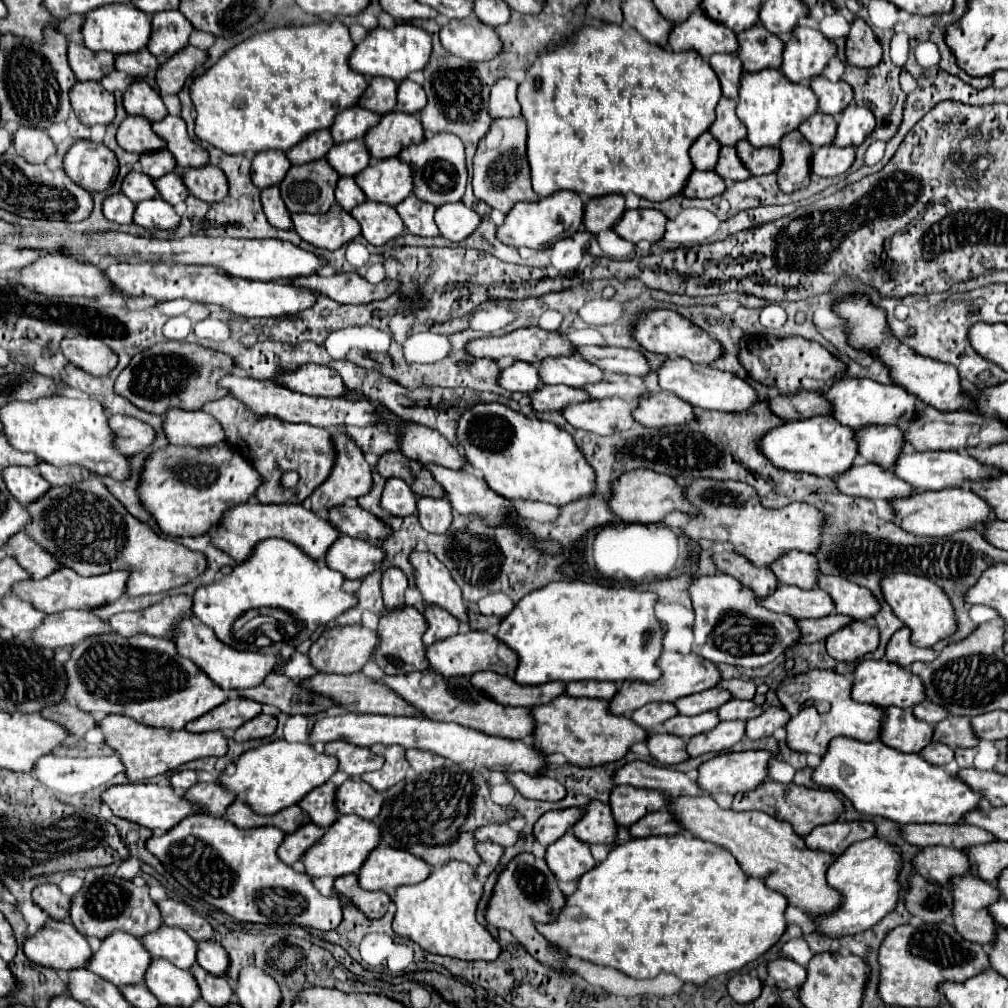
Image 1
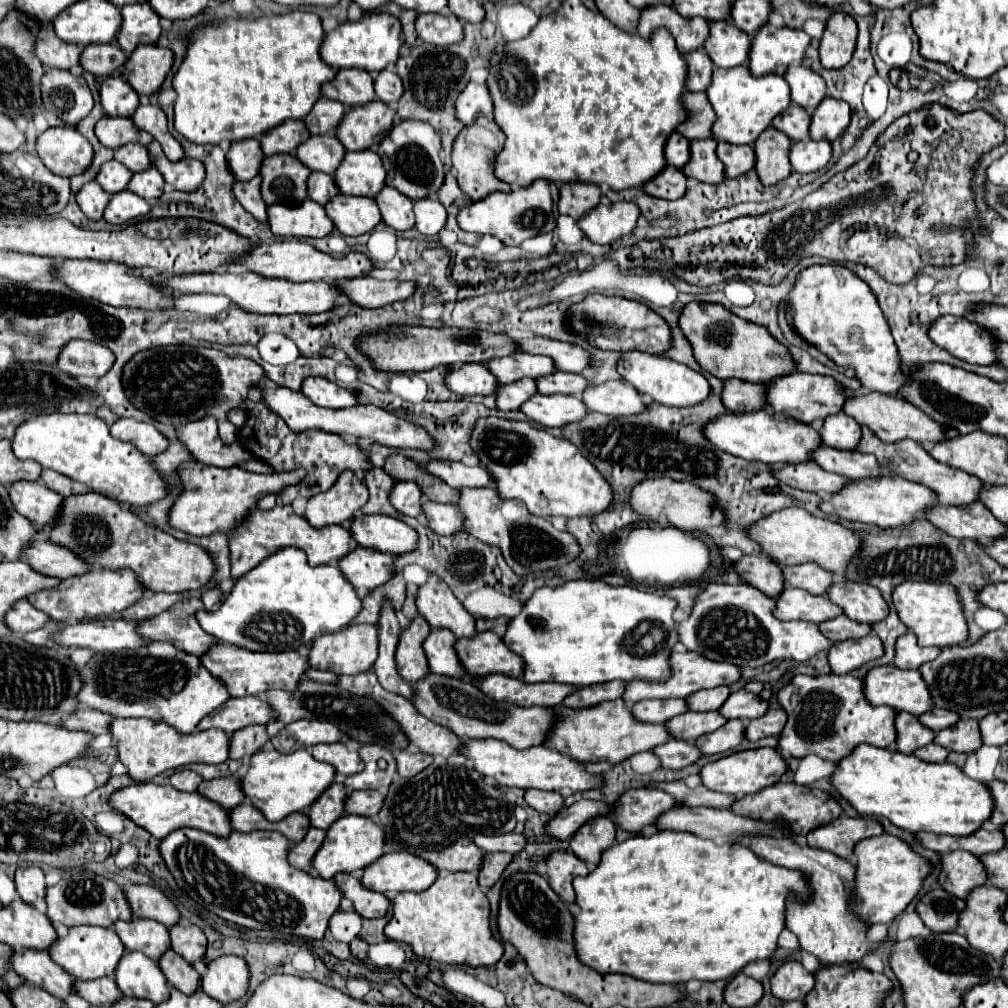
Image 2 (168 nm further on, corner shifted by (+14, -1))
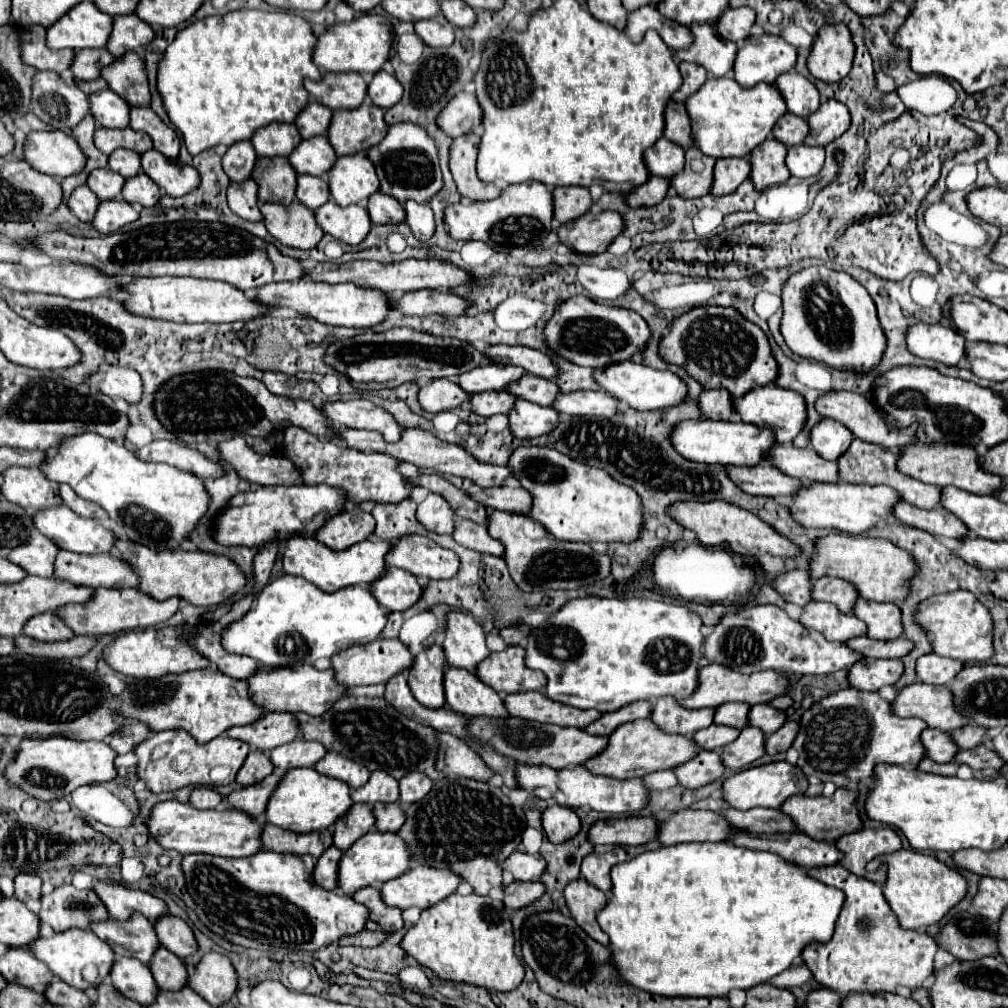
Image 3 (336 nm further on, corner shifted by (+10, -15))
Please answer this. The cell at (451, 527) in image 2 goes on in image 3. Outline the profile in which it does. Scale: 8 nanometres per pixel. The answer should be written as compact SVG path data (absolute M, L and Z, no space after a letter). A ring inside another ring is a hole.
M456 519L456 527L452 531L452 537L456 543L460 543L466 549L480 551L480 553L490 553L490 555L502 555L504 547L500 541L492 539L488 531L484 533L484 525L478 525L468 519Z

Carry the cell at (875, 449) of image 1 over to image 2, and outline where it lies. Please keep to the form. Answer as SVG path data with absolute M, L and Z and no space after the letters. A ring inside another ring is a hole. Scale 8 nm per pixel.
M842 411L828 415L820 429L820 441L822 445L842 451L854 449L856 441L860 441L860 425L856 425L856 421L852 421L852 417Z

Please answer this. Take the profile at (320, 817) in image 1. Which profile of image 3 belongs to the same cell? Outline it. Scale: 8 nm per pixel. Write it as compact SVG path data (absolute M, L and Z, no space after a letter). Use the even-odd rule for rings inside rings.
M354 803L348 809L348 815L342 815L334 823L334 833L332 841L338 849L346 851L356 839L360 839L364 833L368 833L374 827L374 817L372 817L372 805L366 803Z

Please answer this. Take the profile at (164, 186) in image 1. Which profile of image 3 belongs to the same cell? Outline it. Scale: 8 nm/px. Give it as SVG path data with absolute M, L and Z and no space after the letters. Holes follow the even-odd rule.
M140 173L132 179L126 179L122 197L128 203L140 203L142 207L154 207L160 201L162 191L160 187L156 187L156 183L152 183L152 179L148 179L148 175Z

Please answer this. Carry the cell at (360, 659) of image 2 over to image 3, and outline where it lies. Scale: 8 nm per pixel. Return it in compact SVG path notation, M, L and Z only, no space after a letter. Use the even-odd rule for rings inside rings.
M376 639L368 645L352 645L352 647L348 647L348 651L334 655L330 661L332 661L332 669L336 671L336 679L340 679L340 683L350 687L350 685L386 683L390 677L394 677L402 669L410 667L414 657L398 639Z

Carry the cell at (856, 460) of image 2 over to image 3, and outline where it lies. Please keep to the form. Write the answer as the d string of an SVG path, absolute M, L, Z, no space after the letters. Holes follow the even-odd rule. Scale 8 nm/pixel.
M776 445L770 449L766 459L778 467L782 473L796 477L804 483L838 483L840 473L836 471L836 461L826 461L816 451L796 449Z

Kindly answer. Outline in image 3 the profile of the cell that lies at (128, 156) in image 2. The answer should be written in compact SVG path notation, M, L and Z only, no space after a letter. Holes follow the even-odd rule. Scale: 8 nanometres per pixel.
M116 149L110 157L110 169L120 173L124 179L136 177L140 175L140 155L136 151L128 151L128 149Z

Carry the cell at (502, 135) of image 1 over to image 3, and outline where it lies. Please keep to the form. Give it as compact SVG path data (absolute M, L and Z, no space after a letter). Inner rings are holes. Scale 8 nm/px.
M468 133L456 137L450 147L450 171L458 185L458 193L470 201L488 201L500 195L500 189L492 183L484 183L476 175L476 159L478 159L480 137L476 133Z

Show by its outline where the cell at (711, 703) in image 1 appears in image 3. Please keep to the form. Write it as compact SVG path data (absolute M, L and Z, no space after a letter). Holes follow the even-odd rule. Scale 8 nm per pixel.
M724 703L714 711L716 725L732 725L736 729L746 727L746 715L750 705L748 703Z

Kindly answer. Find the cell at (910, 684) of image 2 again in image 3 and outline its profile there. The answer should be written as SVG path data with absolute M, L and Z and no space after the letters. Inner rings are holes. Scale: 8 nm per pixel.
M906 685L898 691L896 699L890 701L890 707L898 717L920 717L928 727L940 731L954 731L968 723L968 719L954 709L952 693L946 685Z

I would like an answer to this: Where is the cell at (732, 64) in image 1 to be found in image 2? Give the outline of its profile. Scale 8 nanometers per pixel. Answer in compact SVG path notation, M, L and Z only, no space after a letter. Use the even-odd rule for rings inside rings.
M692 51L684 55L686 65L688 65L688 79L686 79L686 89L688 91L706 91L712 79L712 61L706 57L704 51Z

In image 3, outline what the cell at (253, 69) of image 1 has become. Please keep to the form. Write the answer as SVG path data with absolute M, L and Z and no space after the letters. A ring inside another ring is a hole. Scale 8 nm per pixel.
M242 9L242 11L232 11L232 13L226 13L222 17L206 17L202 21L194 21L192 25L188 25L186 29L182 29L176 39L168 45L166 53L164 53L164 59L160 63L160 69L158 69L158 91L162 95L162 101L164 101L164 107L168 111L168 117L170 121L176 125L176 129L182 133L184 137L184 145L188 149L188 153L192 155L198 155L200 151L206 151L206 149L212 149L216 145L234 145L234 143L240 143L240 141L250 141L252 135L262 129L262 127L268 127L270 123L294 123L298 113L310 103L310 95L308 91L304 89L302 81L304 79L312 79L312 81L320 81L322 75L318 71L318 67L314 65L312 61L312 55L314 55L314 47L316 47L318 39L314 37L312 33L312 27L306 19L294 15L294 13L266 13L266 11L250 11L250 9Z

